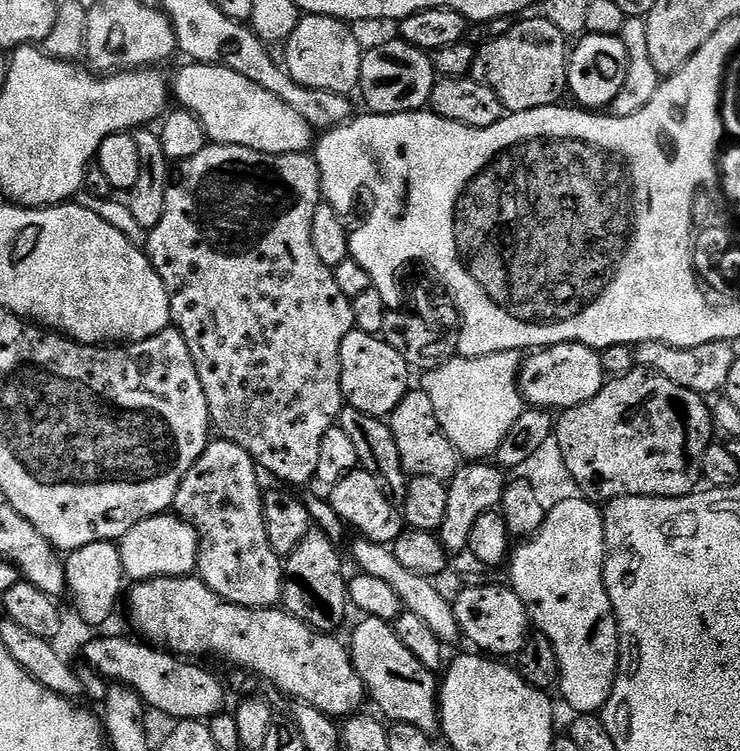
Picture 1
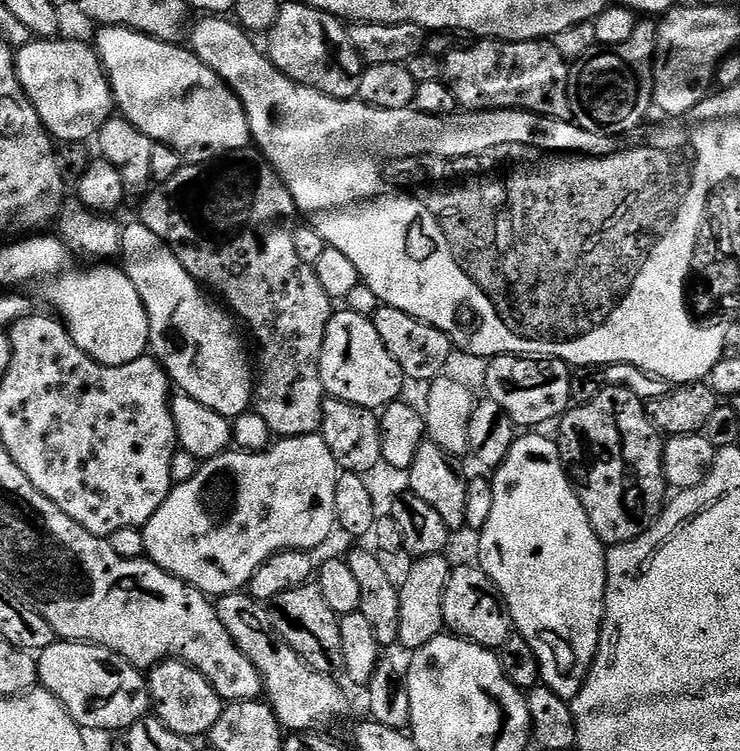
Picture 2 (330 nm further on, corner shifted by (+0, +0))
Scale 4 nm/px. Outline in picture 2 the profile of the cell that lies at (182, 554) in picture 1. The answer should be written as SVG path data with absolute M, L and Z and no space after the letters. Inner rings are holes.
M323 435L315 436L285 436L277 439L275 443L262 452L241 452L239 450L229 450L220 456L215 456L212 460L203 461L200 469L196 471L194 478L190 482L182 482L175 485L172 492L162 502L162 506L150 518L150 522L145 524L142 531L144 534L144 550L147 559L153 560L157 566L168 572L171 576L176 576L179 580L184 580L191 584L199 592L207 594L212 598L226 596L230 592L241 591L250 581L252 576L274 554L285 552L291 548L301 550L316 550L319 544L324 544L332 536L332 531L337 531L336 511L334 510L334 494L338 494L338 482L342 475L342 469L336 465L334 454L330 454L330 446L326 446Z

